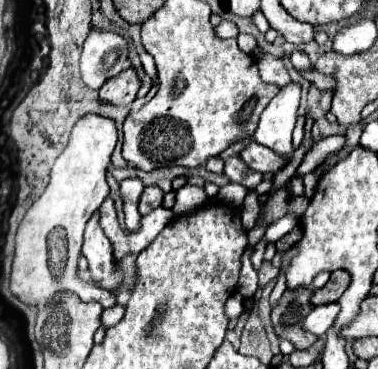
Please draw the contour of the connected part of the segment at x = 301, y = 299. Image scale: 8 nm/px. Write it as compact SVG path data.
M287 290L279 300L279 306L273 310L271 320L279 336L289 338L297 350L307 350L317 342L317 336L301 330L303 318L311 312L311 290Z

